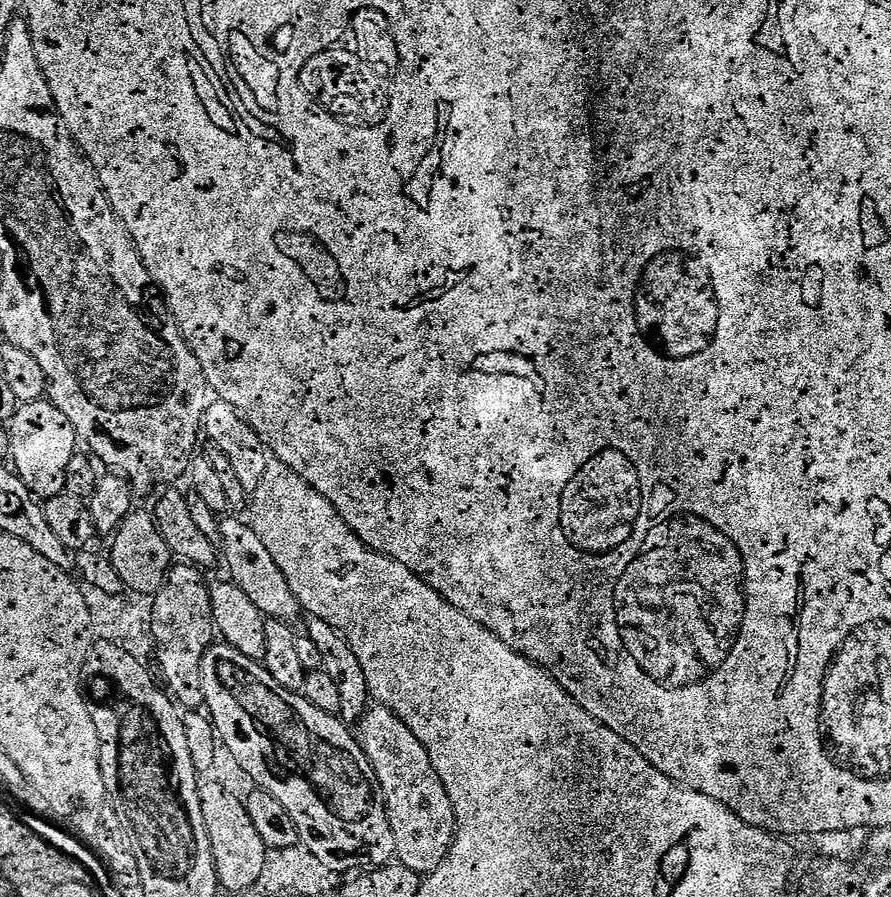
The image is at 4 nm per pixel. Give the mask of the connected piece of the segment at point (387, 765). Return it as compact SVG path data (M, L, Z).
M383 706L369 707L360 717L354 735L374 770L384 796L390 830L394 834L395 859L420 873L421 877L431 876L438 866L442 866L452 849L456 815L450 794L446 794L446 786L442 786L442 778L438 778L434 762L430 762L430 754L426 754L426 746L414 738L410 726L406 726L402 718Z

